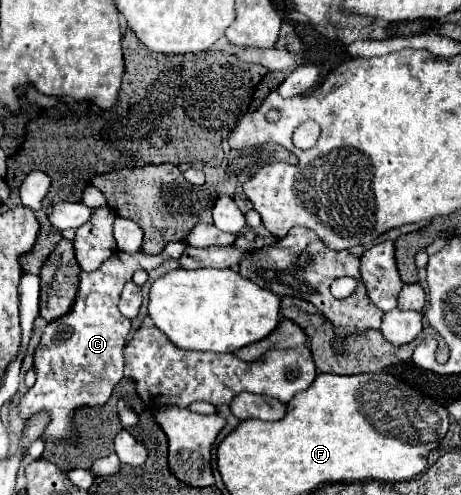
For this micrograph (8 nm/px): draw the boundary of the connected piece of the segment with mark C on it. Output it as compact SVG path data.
M186 242L168 244L162 254L146 256L142 252L130 256L126 252L116 252L108 258L98 270L82 272L80 274L80 290L72 310L50 322L42 334L40 346L34 352L34 366L36 366L36 384L28 390L28 394L20 400L20 412L26 420L36 410L48 410L52 420L44 432L44 440L64 440L76 438L72 430L72 412L78 406L96 406L104 404L114 386L122 380L124 370L124 344L130 332L130 320L124 318L118 310L120 292L126 282L132 280L134 270L142 268L150 272L152 268L160 266L164 258L178 258L182 254Z

